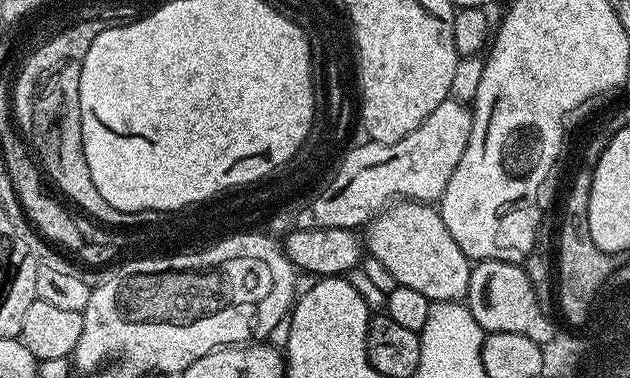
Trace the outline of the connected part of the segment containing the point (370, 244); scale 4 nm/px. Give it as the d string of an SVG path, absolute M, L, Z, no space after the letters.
M399 200L379 213L365 228L365 248L372 258L395 279L398 286L409 286L409 290L417 290L425 294L432 302L436 300L462 301L469 290L469 274L473 264L453 242L453 234L445 226L438 207L417 200Z

